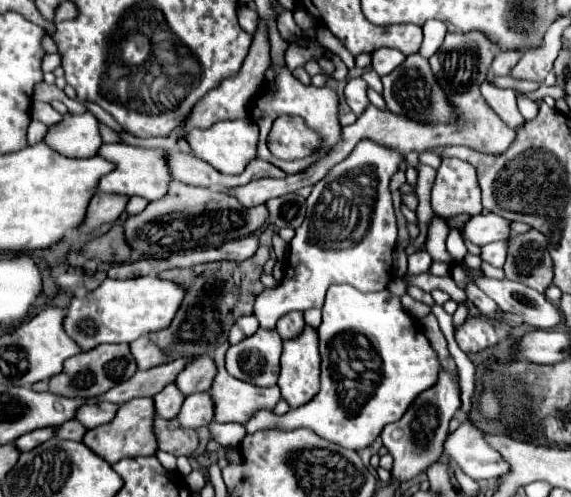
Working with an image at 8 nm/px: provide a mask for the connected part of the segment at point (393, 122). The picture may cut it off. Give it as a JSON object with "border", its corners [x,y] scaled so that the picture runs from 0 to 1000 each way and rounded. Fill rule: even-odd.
{"border":[[[800,64],[800,68],[783,68],[776,93],[751,117],[765,161],[772,161],[772,177],[779,177],[779,185],[786,185],[786,201],[793,201],[793,213],[800,217],[800,225],[807,233],[807,241],[800,241],[800,249],[793,249],[793,254],[730,249],[730,245],[709,241],[709,233],[688,233],[688,225],[664,221],[650,209],[625,237],[625,245],[601,254],[597,282],[562,322],[555,322],[552,330],[545,330],[531,346],[506,350],[499,358],[443,362],[429,374],[405,378],[394,386],[401,386],[405,394],[415,394],[415,402],[422,410],[429,410],[433,419],[443,419],[443,414],[464,410],[475,398],[496,394],[499,386],[517,386],[531,374],[548,374],[576,346],[576,338],[601,326],[632,282],[653,282],[674,298],[699,306],[702,314],[713,314],[716,306],[730,306],[730,310],[758,306],[758,302],[769,302],[779,294],[818,294],[825,302],[860,310],[860,314],[874,314],[874,310],[888,306],[891,294],[902,286],[902,262],[891,262],[884,254],[884,245],[860,221],[860,213],[849,205],[849,197],[839,185],[839,169],[853,161],[853,141],[856,141],[867,109],[870,109],[870,97],[863,97],[863,89],[856,89],[856,80],[849,80],[849,72],[842,72],[839,64],[821,64],[821,68]]]}

